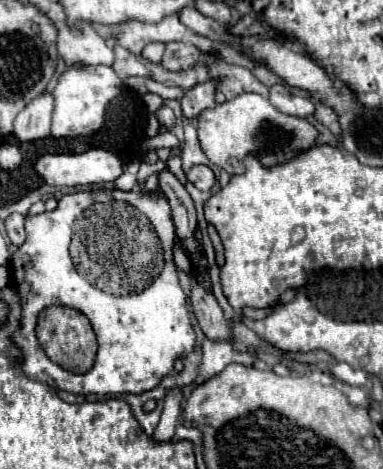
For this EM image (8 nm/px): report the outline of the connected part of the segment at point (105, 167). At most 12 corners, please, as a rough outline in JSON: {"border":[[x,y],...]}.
{"border":[[107,149],[43,155],[35,169],[51,185],[115,181],[125,163]]}

